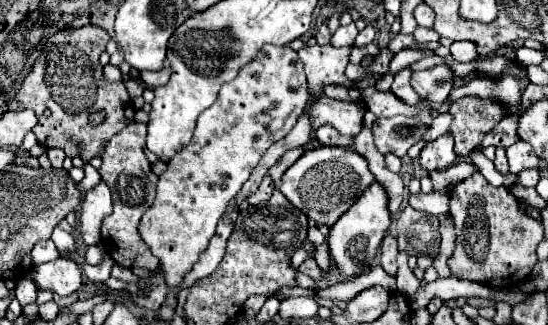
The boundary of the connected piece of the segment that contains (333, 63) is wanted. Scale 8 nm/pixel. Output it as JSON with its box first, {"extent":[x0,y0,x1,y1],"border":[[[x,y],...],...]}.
{"extent":[299,45,351,109],"border":[[[313,45],[303,47],[299,57],[305,65],[305,75],[309,83],[309,103],[307,109],[313,107],[323,95],[323,87],[327,85],[351,85],[345,77],[345,67],[349,63],[349,47],[335,49],[331,45]]]}

